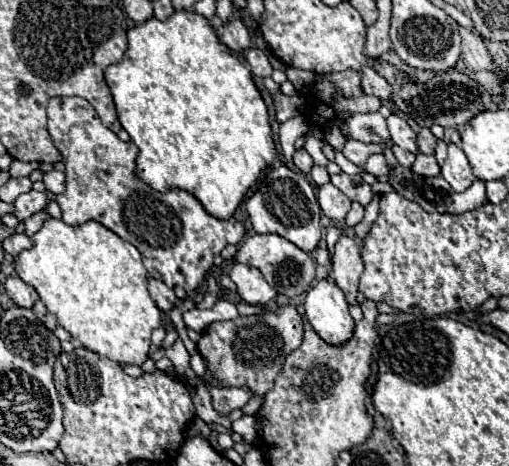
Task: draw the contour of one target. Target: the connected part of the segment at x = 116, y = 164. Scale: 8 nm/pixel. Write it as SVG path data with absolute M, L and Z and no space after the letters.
M54 97L54 99L48 103L48 109L46 109L46 111L48 111L48 133L50 133L52 141L54 141L54 147L56 147L58 153L62 155L64 165L66 165L66 171L64 171L64 173L66 173L66 191L56 197L56 203L58 203L60 209L62 209L62 221L64 221L64 223L74 225L74 227L76 227L76 225L82 225L82 223L86 223L86 221L98 221L98 223L102 223L104 227L108 227L110 231L114 231L118 237L130 241L130 243L140 251L142 263L144 263L144 267L146 267L146 271L148 271L150 277L164 281L168 287L170 287L170 285L182 287L182 289L186 289L188 295L194 293L194 289L200 285L200 281L204 279L204 275L210 271L214 255L220 253L226 245L238 245L238 243L244 239L244 223L242 223L242 221L236 221L234 217L232 217L232 219L216 219L216 217L212 217L192 193L188 193L188 191L184 191L184 189L170 189L170 191L166 191L166 193L160 193L160 191L154 191L152 187L148 187L144 181L140 181L138 175L136 175L136 145L134 145L134 143L124 143L124 141L120 141L106 125L102 125L100 117L94 113L94 107L92 107L86 99L80 99L80 97Z

